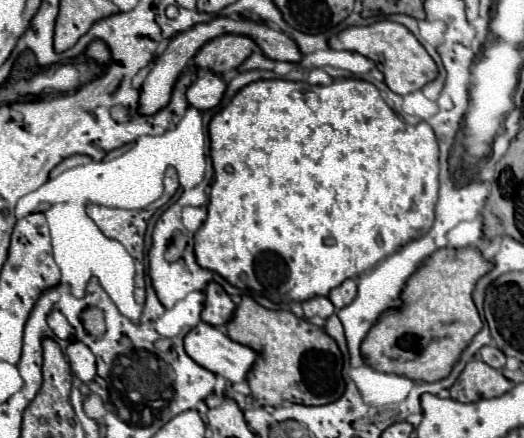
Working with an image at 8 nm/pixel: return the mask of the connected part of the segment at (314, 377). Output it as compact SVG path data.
M246 294L236 306L226 328L234 342L250 346L254 352L258 352L254 366L246 374L252 398L258 404L280 406L284 400L290 400L320 406L342 396L342 354L336 342L322 328L316 328L304 318L296 318L292 312L268 310Z

